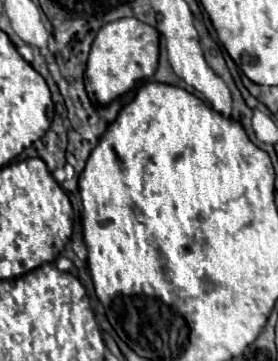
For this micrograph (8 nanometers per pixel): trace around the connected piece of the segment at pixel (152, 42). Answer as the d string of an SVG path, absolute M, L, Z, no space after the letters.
M120 18L104 24L92 42L84 74L84 84L91 102L108 106L118 96L130 92L140 80L152 78L158 68L158 40L158 30L138 18Z

